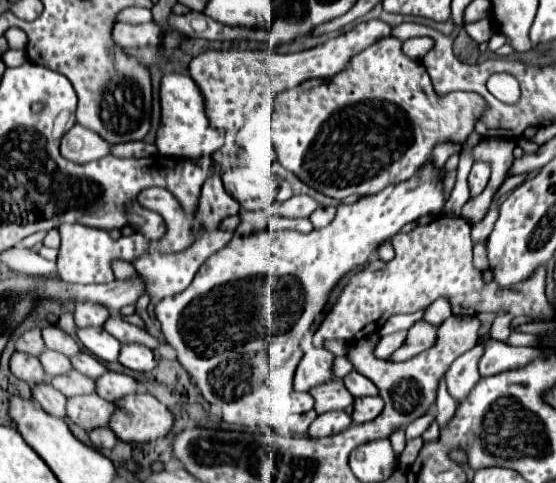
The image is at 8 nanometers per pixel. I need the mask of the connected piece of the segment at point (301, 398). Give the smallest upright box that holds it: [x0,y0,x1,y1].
[292,393,314,413]

